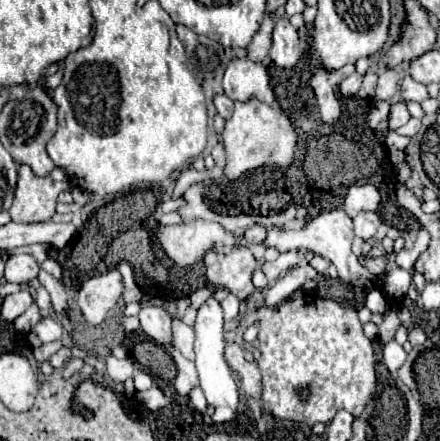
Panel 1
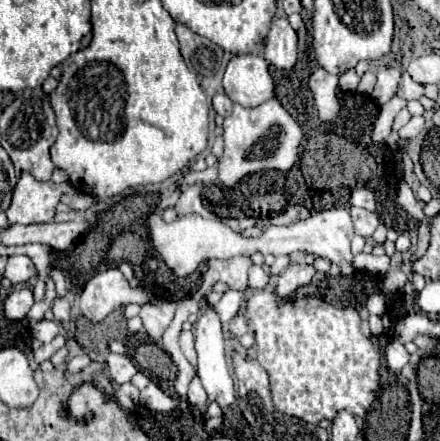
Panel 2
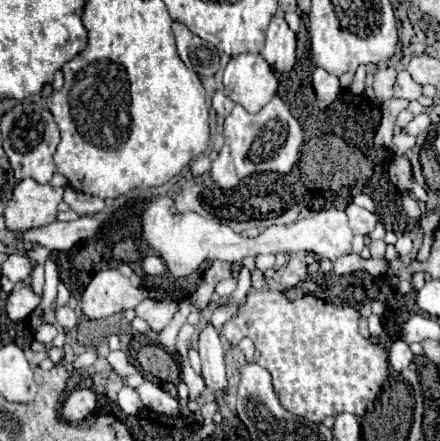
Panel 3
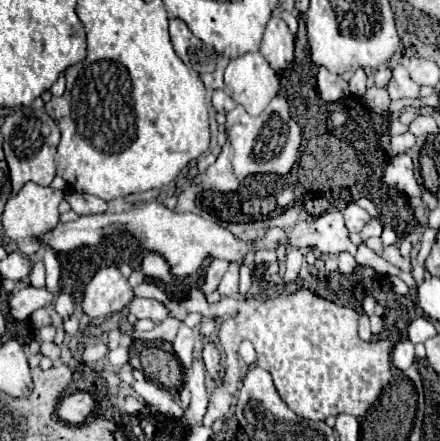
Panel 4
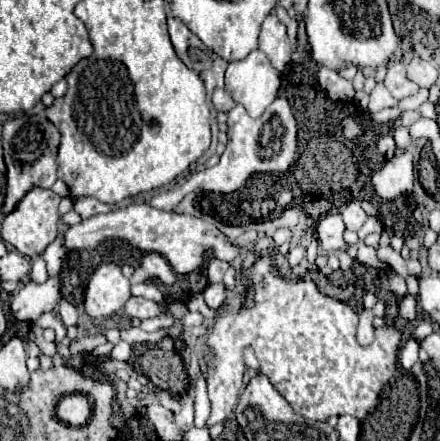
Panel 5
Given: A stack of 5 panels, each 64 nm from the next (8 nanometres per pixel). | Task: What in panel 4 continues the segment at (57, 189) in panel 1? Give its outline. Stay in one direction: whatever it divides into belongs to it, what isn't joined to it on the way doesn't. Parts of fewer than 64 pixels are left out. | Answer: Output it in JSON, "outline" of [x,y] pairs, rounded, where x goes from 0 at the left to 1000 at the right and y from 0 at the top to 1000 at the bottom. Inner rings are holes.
{"outline":[[[59,413],[36,440],[23,444],[23,454],[14,458],[14,476],[5,485],[5,512],[9,512],[9,531],[27,544],[41,549],[45,567],[64,580],[82,576],[91,544],[86,535],[118,522],[132,508],[132,463],[141,454],[141,435],[123,431],[114,422],[86,422],[77,413]]]}

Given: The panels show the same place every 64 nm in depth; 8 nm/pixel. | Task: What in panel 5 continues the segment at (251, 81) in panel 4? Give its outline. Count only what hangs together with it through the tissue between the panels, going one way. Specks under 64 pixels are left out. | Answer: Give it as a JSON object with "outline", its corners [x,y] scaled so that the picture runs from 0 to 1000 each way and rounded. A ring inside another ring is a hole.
{"outline":[[[577,113],[555,136],[523,141],[514,154],[514,204],[536,236],[550,236],[559,254],[582,268],[627,222],[636,200],[636,168],[609,145],[609,132]]]}

